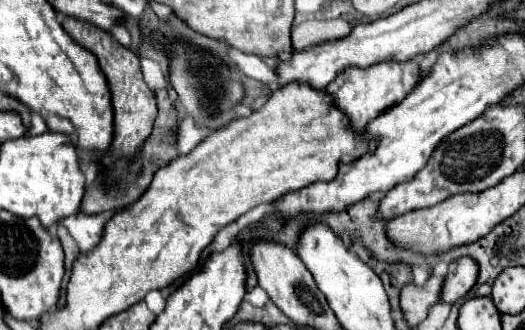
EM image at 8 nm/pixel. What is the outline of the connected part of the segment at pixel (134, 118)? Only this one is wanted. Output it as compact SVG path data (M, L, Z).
M60 16L60 24L76 44L80 44L82 48L86 48L88 52L92 52L96 56L98 66L106 76L106 82L110 88L110 98L112 98L112 108L114 108L114 140L112 140L106 156L134 158L136 152L140 152L144 140L150 136L152 124L156 118L156 98L142 78L138 56L132 50L118 44L112 34L96 28L94 24L88 24L82 20L72 20L68 16Z

